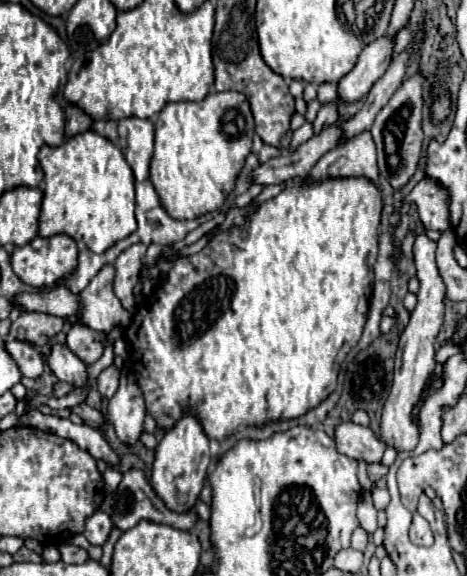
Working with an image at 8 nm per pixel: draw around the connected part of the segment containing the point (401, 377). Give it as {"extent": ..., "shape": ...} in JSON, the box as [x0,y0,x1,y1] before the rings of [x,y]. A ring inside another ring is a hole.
{"extent":[380,234,446,452],"shape":[[[426,234],[416,236],[414,260],[416,260],[418,280],[420,280],[418,304],[416,304],[414,312],[410,314],[410,322],[400,336],[400,344],[398,344],[398,352],[396,352],[396,366],[394,366],[394,384],[392,384],[390,396],[384,404],[382,424],[380,424],[382,440],[388,446],[398,448],[400,452],[410,450],[410,448],[414,448],[414,444],[418,444],[418,428],[412,422],[410,412],[412,412],[412,406],[420,398],[420,392],[426,384],[428,374],[436,366],[434,342],[436,342],[438,330],[440,330],[442,320],[444,320],[444,298],[446,298],[446,286],[444,286],[444,280],[440,276],[440,270],[436,266],[436,242],[430,240]]]}

